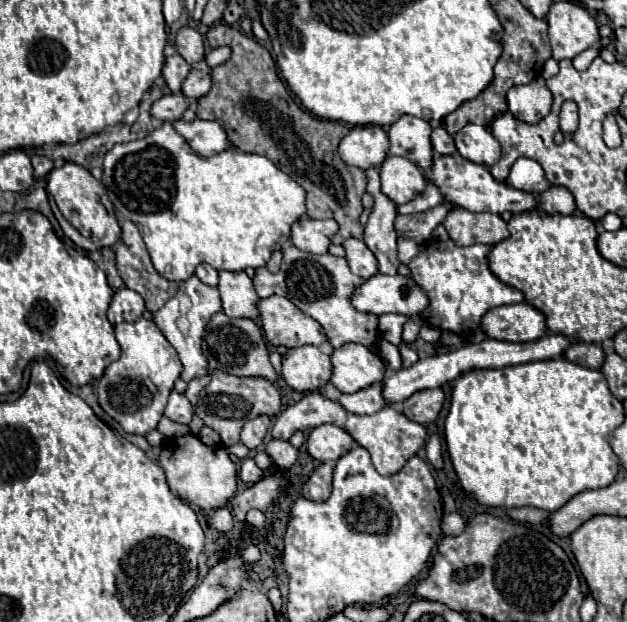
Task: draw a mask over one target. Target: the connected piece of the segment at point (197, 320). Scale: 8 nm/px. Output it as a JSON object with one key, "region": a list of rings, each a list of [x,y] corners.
{"region":[[[192,275],[190,279],[180,281],[178,293],[172,299],[168,299],[162,309],[158,309],[154,313],[154,323],[164,333],[164,337],[170,341],[170,345],[176,349],[176,353],[184,365],[180,379],[186,383],[208,373],[208,361],[206,361],[206,355],[202,353],[200,345],[202,345],[202,335],[204,335],[204,329],[206,329],[210,317],[218,311],[220,311],[218,289],[204,285],[196,275]]]}

